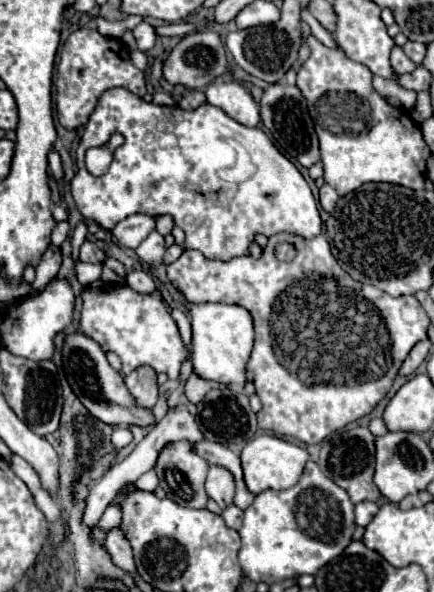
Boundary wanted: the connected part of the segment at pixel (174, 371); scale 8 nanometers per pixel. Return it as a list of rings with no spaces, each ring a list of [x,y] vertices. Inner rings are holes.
[[[112,284],[108,292],[92,292],[92,288],[82,288],[80,298],[80,332],[96,340],[104,352],[118,354],[124,364],[124,376],[138,366],[150,366],[154,372],[164,372],[170,380],[178,378],[180,364],[188,350],[182,344],[178,326],[170,316],[160,290],[140,294],[126,284]]]

